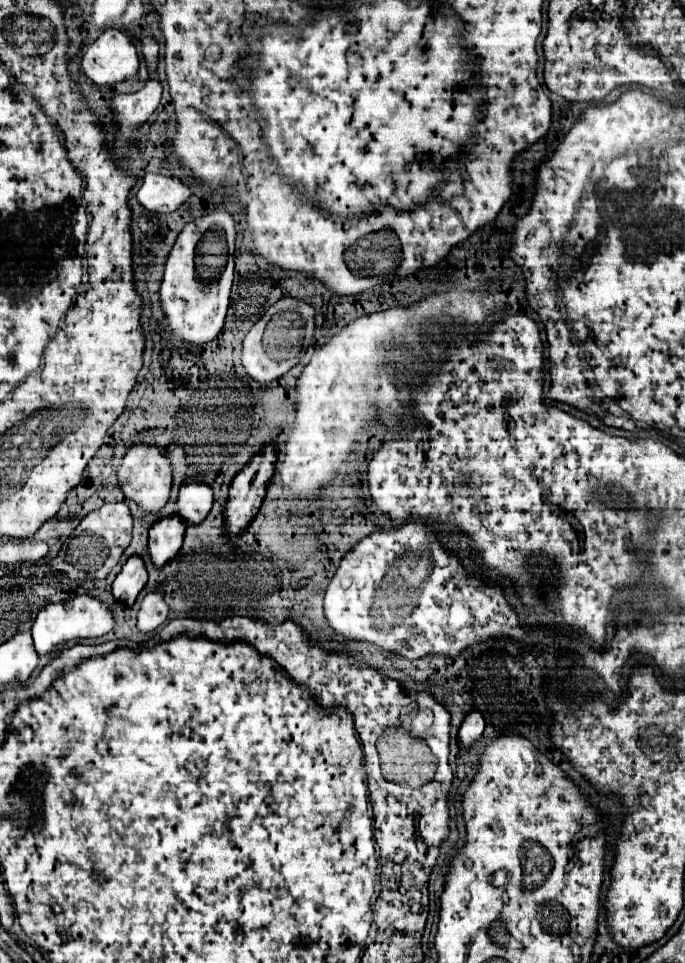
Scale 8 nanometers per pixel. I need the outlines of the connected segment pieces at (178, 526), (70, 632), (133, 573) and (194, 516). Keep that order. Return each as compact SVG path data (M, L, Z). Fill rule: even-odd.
M167 516L157 520L149 530L149 556L155 568L163 568L167 562L171 562L183 540L185 524L179 520L179 516Z
M77 596L63 604L49 604L39 612L39 616L33 624L33 642L35 642L37 654L45 656L71 640L97 638L97 636L107 634L111 628L113 628L113 614L103 602L99 602L91 596Z
M131 556L121 572L117 574L117 578L111 584L111 594L115 598L115 602L121 602L125 606L133 606L137 594L143 590L147 582L147 570L143 560L139 560L139 556Z
M193 480L181 484L177 498L177 514L187 524L201 524L209 514L211 504L213 504L213 492L207 484L197 484Z

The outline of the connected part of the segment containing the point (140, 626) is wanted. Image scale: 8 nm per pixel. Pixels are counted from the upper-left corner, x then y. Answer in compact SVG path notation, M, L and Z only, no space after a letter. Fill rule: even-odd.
M155 592L147 594L141 602L141 610L137 616L137 630L147 634L153 632L157 626L161 626L167 620L167 604L163 604L163 598Z

